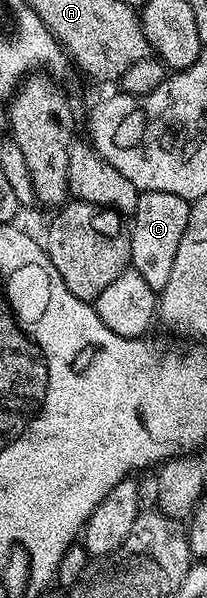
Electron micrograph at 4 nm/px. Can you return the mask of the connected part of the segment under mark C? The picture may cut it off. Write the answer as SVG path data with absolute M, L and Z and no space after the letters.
M145 191L140 194L135 210L129 219L131 237L130 266L149 284L149 289L156 293L169 285L169 273L173 270L173 257L177 257L177 245L181 245L181 237L185 233L185 225L189 225L191 203L164 191Z

